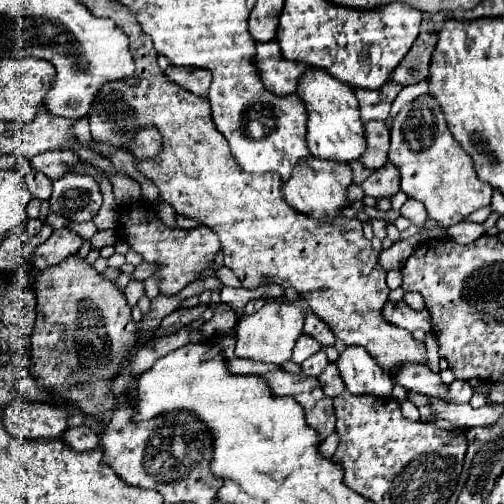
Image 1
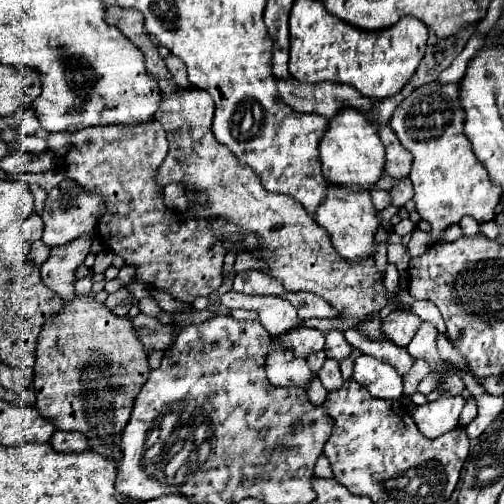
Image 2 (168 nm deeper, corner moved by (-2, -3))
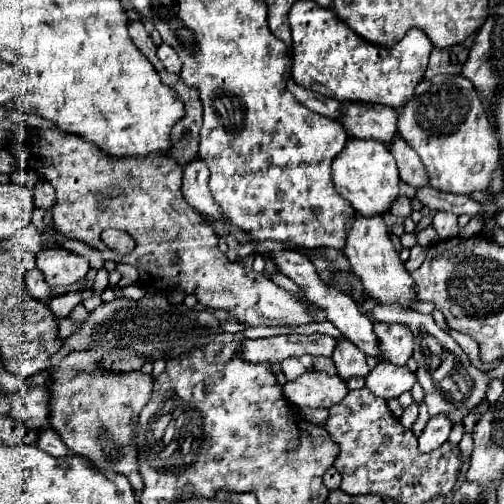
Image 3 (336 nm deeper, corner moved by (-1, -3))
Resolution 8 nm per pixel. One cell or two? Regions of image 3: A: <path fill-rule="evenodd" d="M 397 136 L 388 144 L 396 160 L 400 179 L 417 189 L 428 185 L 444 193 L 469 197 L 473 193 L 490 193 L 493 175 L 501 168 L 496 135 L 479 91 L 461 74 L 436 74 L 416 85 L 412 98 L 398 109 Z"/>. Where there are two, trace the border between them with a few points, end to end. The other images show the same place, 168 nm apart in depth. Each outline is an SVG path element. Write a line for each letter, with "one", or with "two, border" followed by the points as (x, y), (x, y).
A: two, border (398, 134), (419, 157), (423, 164), (428, 184)

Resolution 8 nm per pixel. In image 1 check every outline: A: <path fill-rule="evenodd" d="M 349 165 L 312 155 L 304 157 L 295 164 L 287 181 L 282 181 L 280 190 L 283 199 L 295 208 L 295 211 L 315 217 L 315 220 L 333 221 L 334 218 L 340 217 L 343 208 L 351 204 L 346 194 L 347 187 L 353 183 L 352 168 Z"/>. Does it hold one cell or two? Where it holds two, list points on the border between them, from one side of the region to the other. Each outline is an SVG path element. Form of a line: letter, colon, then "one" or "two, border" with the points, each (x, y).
A: one

